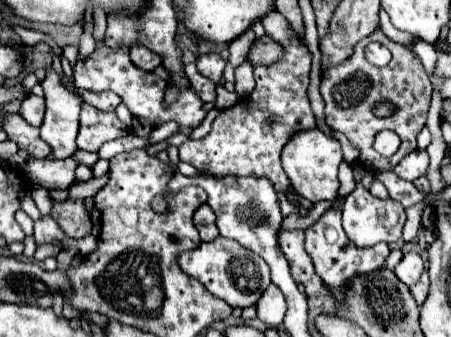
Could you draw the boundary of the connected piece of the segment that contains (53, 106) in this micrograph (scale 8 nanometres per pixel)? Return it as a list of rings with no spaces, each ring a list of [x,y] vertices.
[[[52,67],[46,71],[42,87],[46,93],[46,115],[40,127],[40,135],[46,143],[52,145],[54,159],[72,157],[78,149],[76,135],[82,101],[60,85],[60,77]]]

